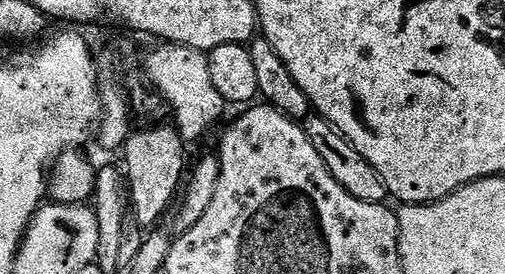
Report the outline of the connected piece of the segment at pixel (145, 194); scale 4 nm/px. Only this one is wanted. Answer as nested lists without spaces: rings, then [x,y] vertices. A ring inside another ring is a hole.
[[[163,123],[152,124],[155,125],[152,129],[143,129],[140,133],[132,132],[121,150],[123,161],[127,164],[125,184],[129,190],[129,209],[133,214],[134,224],[144,231],[154,230],[158,226],[155,224],[166,215],[175,192],[177,197],[184,184],[185,170],[188,168],[187,161],[183,158],[185,142],[182,135],[174,124],[159,124]]]

